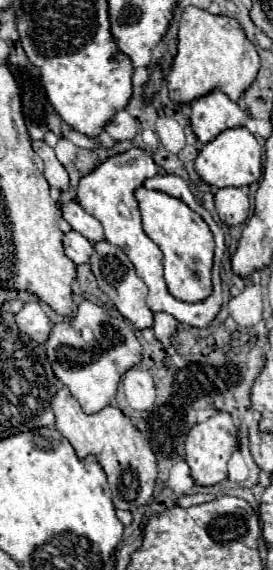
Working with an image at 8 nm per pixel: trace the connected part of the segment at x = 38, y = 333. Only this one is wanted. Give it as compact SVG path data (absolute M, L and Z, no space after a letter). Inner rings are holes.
M28 301L22 307L22 311L16 315L16 323L22 333L30 335L38 343L44 343L52 329L52 321L46 317L46 313L36 301Z

